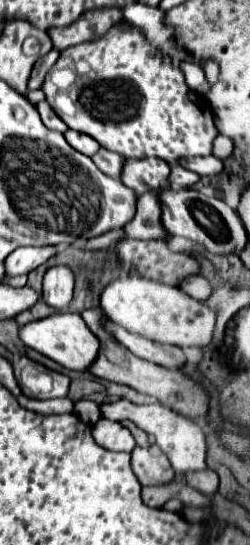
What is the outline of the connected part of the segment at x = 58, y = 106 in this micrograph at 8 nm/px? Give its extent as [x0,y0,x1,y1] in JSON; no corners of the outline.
[41,25,218,163]

